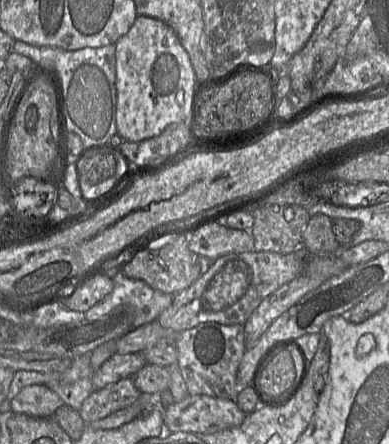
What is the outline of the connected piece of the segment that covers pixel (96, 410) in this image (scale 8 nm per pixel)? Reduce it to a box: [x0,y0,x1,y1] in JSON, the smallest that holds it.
[78,378,141,424]

